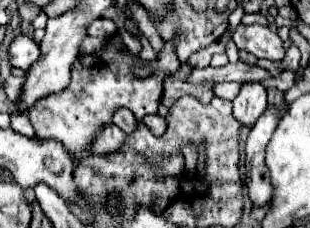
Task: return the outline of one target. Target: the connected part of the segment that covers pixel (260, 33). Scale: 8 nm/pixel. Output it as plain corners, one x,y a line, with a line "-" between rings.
240,25
236,27
232,35
238,49
246,49
258,59
270,59
270,61
282,61
284,47
282,39
270,31
270,27
264,25

